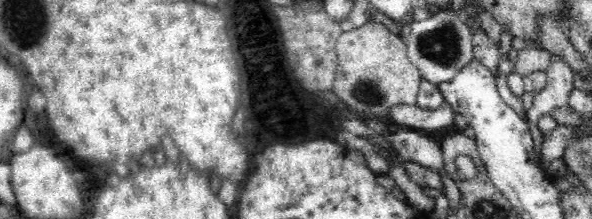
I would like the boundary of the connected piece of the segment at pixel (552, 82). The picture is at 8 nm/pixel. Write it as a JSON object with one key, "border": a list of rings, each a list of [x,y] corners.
{"border":[[[551,53],[551,65],[545,69],[545,73],[547,73],[547,85],[541,93],[533,95],[533,107],[527,111],[527,117],[529,121],[533,121],[533,125],[543,115],[553,117],[555,107],[567,107],[569,97],[575,91],[573,69],[565,63],[563,55]]]}

